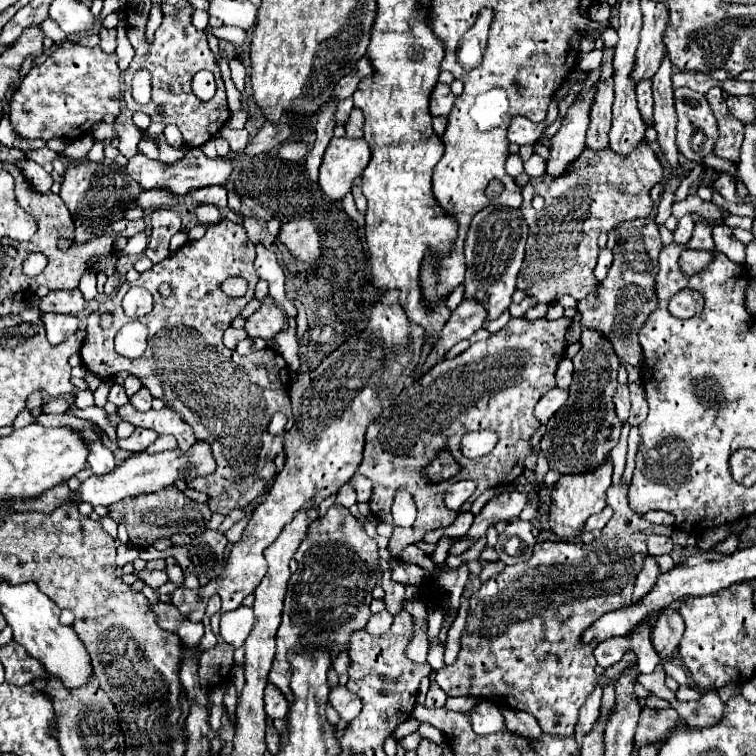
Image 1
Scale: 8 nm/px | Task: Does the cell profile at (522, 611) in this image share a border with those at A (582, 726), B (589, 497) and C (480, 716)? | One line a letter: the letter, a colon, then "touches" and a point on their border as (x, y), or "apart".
A: touches (580, 708)
B: touches (605, 494)
C: touches (491, 702)

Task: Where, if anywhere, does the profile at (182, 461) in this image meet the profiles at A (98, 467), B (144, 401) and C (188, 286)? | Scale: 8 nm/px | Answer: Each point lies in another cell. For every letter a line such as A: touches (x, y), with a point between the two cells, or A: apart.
A: touches (105, 473)
B: apart
C: touches (213, 458)

